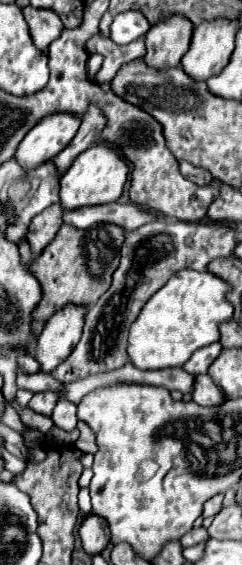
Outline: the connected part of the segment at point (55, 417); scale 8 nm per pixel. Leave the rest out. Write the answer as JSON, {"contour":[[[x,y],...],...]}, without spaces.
{"contour":[[[59,400],[51,414],[51,420],[57,428],[71,432],[77,426],[77,406],[69,400]]]}

